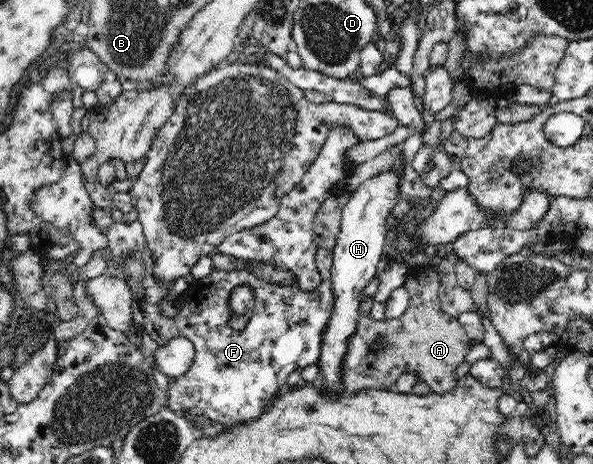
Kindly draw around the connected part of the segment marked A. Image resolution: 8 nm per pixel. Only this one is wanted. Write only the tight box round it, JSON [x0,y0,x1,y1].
[342,268,473,394]

